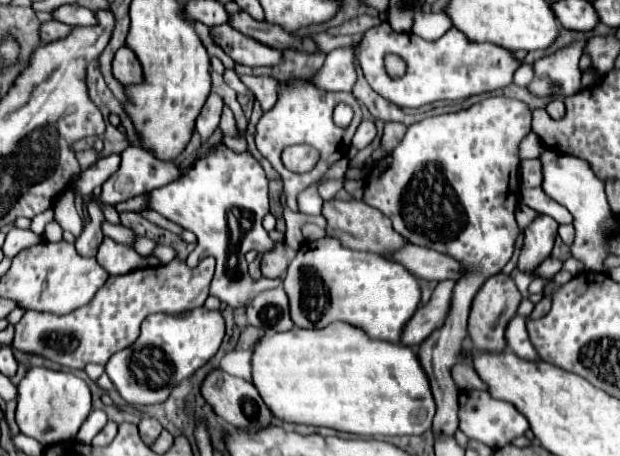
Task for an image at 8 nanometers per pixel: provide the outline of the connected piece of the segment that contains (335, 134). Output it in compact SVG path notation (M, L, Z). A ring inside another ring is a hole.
M288 80L290 86L282 86L282 94L278 94L278 102L274 104L272 110L264 112L260 122L256 124L256 148L260 154L266 156L268 162L272 162L274 170L282 176L284 180L284 192L286 192L286 204L296 212L296 196L306 190L306 186L310 186L312 182L318 182L322 178L322 174L342 156L346 156L348 146L352 142L352 136L360 124L360 106L356 102L356 98L348 92L324 92L318 90L318 86L314 86L310 80ZM338 104L348 104L354 110L354 118L346 128L338 128L332 120L332 112ZM292 144L310 144L320 152L320 160L316 164L314 170L306 172L306 174L294 174L290 170L284 168L280 154L286 146Z

